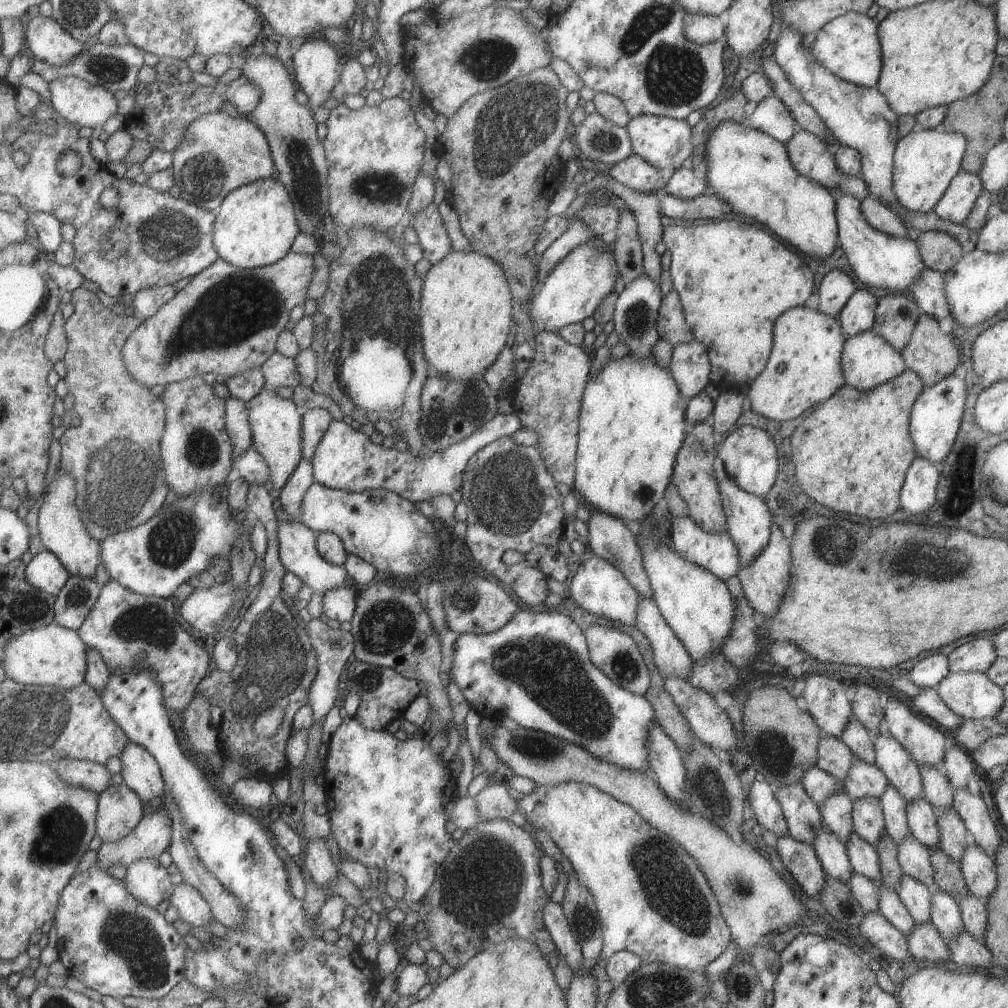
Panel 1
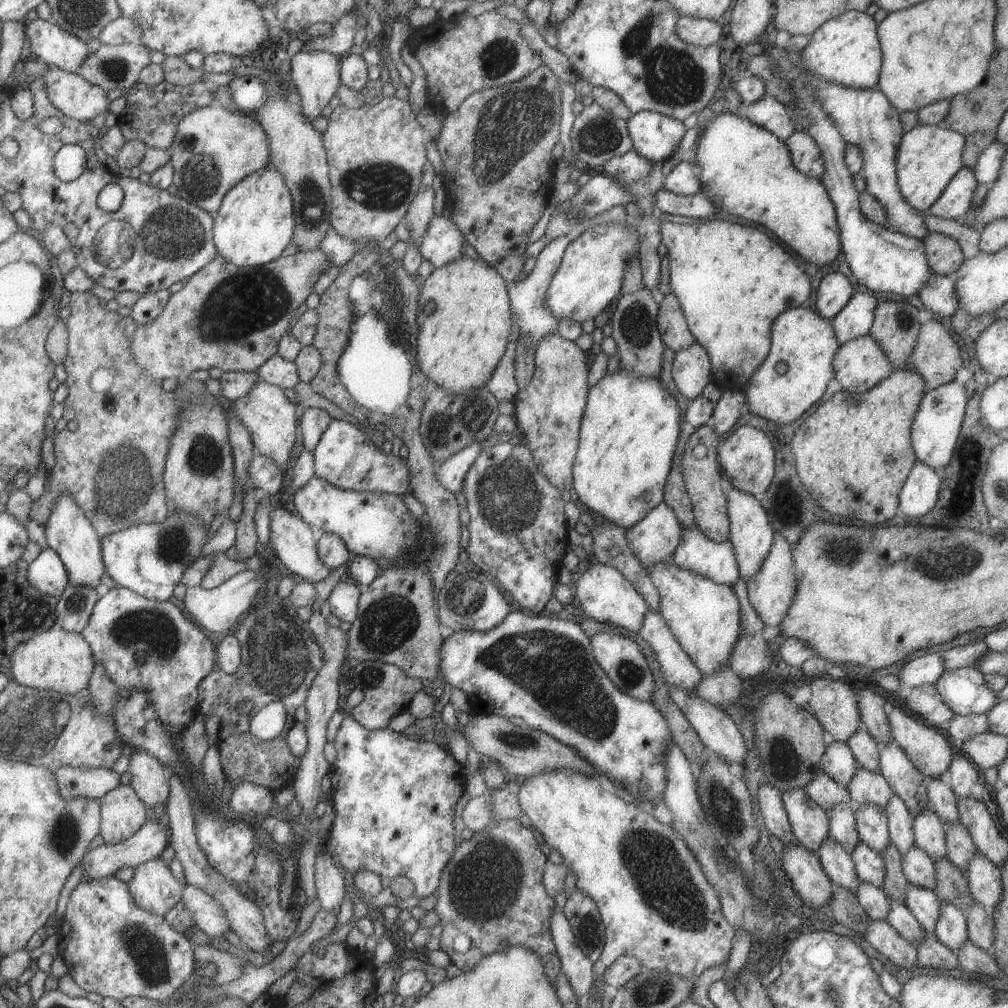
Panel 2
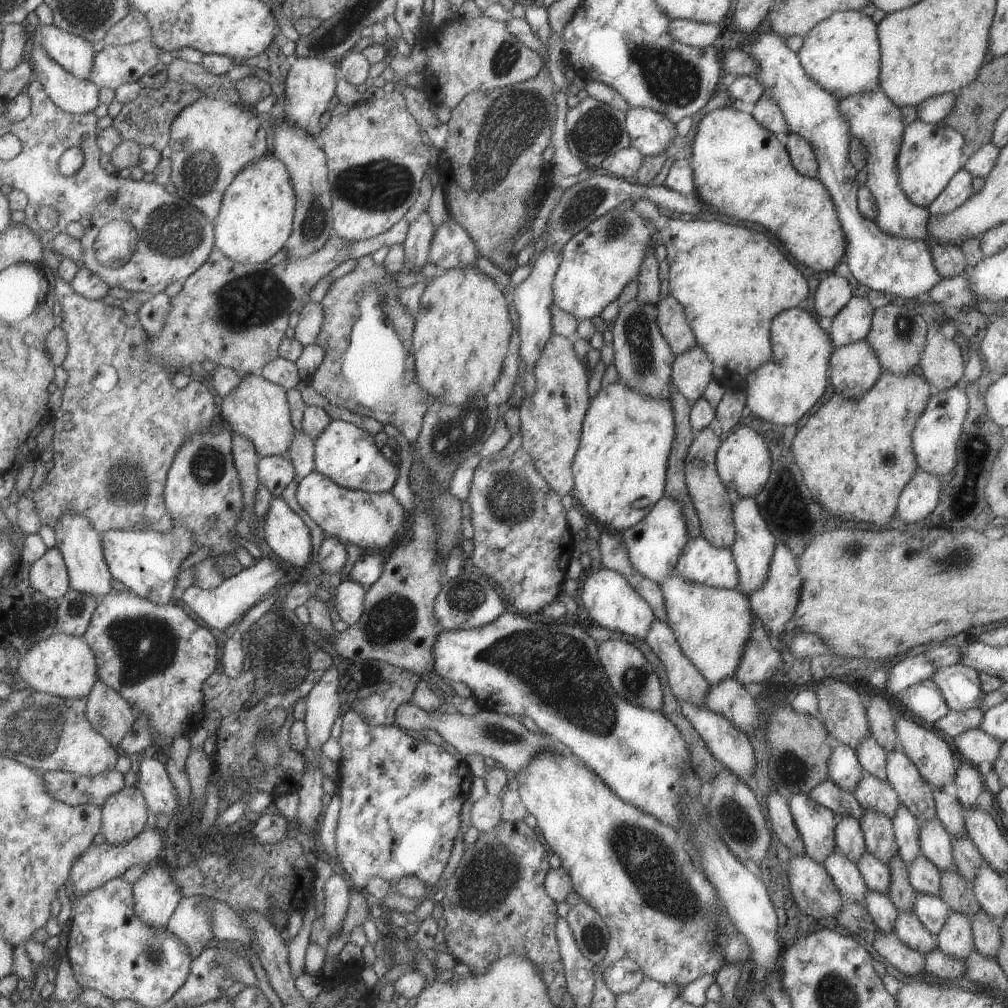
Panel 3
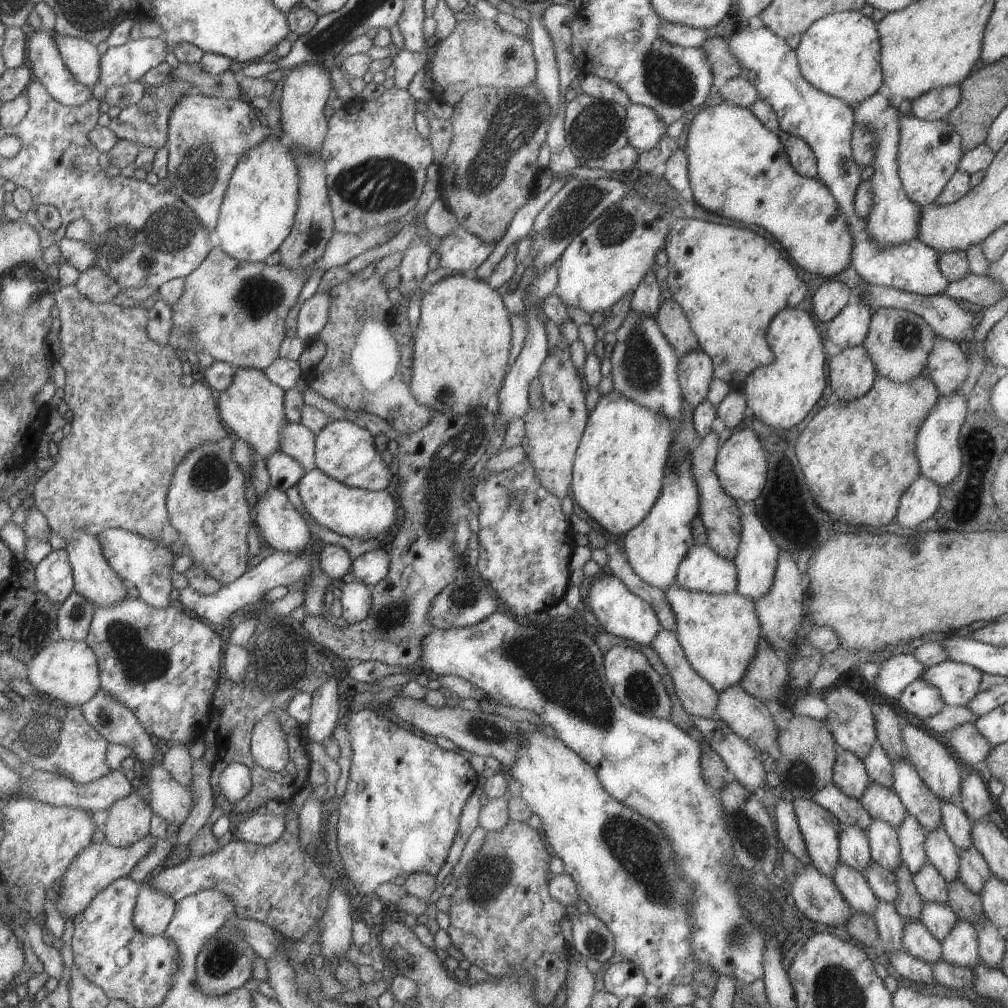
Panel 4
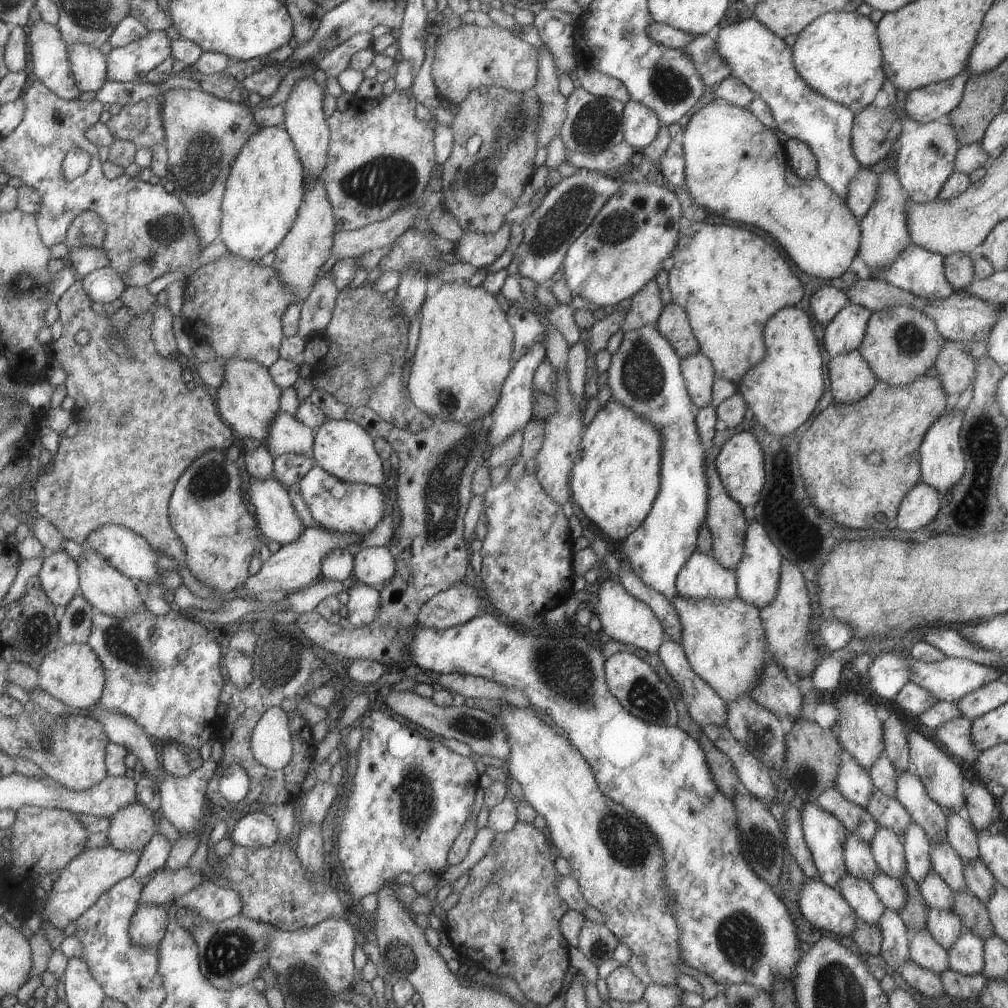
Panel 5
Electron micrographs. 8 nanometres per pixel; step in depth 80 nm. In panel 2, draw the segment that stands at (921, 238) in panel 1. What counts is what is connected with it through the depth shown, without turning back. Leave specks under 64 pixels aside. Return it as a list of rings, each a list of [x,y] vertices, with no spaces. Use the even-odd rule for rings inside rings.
[[[929,233],[923,244],[928,265],[935,274],[953,276],[964,261],[957,241],[944,234]]]

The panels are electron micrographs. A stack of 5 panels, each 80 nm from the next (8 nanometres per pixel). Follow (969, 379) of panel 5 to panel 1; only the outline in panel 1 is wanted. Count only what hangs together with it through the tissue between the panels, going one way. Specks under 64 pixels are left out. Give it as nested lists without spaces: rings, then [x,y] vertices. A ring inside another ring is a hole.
[[[925,314],[918,316],[911,338],[900,355],[906,368],[919,376],[924,387],[933,386],[942,378],[951,375],[953,369],[960,363],[959,352],[951,336],[941,330],[936,318]]]

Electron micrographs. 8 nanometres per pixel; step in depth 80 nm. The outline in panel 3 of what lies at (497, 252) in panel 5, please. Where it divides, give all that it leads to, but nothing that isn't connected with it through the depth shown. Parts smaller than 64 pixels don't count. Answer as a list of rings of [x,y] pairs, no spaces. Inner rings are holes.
[[[445,221],[434,229],[430,249],[428,250],[428,262],[433,262],[439,271],[477,268],[475,262],[477,262],[479,255],[479,251],[467,231],[462,226],[459,226],[456,221]]]

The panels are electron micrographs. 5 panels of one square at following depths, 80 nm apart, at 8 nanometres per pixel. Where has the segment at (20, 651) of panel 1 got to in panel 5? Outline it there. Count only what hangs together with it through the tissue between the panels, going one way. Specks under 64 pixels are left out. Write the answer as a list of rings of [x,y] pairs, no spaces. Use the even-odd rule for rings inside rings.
[[[73,643],[56,648],[44,657],[37,669],[43,690],[73,707],[77,712],[89,712],[102,699],[106,689],[106,668],[99,655],[85,643]]]

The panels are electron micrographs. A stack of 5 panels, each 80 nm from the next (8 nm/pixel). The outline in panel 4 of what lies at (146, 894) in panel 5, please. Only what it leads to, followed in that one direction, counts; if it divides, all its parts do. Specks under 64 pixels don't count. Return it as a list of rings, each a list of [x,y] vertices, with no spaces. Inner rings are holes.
[[[289,803],[286,806],[285,830],[270,845],[256,845],[233,839],[211,854],[191,854],[188,860],[185,859],[182,863],[158,870],[157,875],[151,876],[147,880],[148,887],[173,899],[174,902],[200,890],[220,890],[233,901],[235,916],[240,919],[253,919],[258,923],[274,928],[293,941],[300,940],[301,936],[313,924],[317,924],[317,921],[325,914],[332,885],[321,873],[321,865],[316,864],[315,860],[299,846],[298,822],[293,817],[293,812],[288,809]]]

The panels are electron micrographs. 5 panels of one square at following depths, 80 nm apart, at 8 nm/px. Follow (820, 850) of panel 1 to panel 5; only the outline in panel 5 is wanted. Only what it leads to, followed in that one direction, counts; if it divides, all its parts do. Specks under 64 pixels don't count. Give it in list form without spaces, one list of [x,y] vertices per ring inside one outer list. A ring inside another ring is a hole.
[[[846,872],[839,881],[838,891],[849,903],[857,918],[867,924],[877,926],[879,917],[886,908],[868,882]]]

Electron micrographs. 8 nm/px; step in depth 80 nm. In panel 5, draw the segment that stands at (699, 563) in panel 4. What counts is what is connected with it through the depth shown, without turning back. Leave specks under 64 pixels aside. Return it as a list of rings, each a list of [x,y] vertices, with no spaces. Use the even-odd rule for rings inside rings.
[[[695,551],[681,567],[676,576],[676,594],[684,599],[731,600],[737,597],[736,576],[732,570],[723,568],[713,556]]]

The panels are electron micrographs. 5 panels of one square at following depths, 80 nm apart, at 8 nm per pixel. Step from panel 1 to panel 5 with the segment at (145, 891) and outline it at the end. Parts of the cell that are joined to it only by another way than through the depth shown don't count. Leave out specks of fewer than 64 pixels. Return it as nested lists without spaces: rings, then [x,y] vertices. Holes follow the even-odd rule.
[[[141,905],[132,918],[130,936],[139,947],[157,947],[166,931],[167,913],[164,905]]]

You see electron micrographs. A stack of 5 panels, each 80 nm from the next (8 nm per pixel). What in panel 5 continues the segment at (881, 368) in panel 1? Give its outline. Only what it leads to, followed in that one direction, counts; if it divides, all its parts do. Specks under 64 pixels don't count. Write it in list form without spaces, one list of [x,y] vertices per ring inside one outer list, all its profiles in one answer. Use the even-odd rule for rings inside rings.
[[[858,349],[831,357],[828,373],[832,402],[841,405],[857,402],[877,381]]]

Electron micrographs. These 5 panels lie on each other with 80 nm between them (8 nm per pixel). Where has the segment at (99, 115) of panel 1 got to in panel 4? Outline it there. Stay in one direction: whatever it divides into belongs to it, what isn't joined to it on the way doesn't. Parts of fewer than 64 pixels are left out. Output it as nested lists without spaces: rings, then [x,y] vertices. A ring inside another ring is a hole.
[[[43,26],[42,29],[33,30],[28,46],[30,66],[32,67],[35,79],[51,91],[51,94],[64,105],[81,106],[84,105],[91,97],[91,88],[80,83],[71,69],[66,65],[62,52],[59,50],[58,40],[56,39],[56,30],[48,29]]]

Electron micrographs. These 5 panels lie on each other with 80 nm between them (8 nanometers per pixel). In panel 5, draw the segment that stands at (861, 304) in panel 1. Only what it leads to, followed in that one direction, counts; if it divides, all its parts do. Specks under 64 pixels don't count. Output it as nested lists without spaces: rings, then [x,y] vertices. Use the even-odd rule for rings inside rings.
[[[847,303],[824,325],[823,348],[830,357],[858,348],[871,316],[867,308]]]

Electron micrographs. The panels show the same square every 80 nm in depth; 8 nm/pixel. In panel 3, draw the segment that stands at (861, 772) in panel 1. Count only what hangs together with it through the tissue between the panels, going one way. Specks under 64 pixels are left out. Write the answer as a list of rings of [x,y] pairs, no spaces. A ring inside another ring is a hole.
[[[864,774],[851,793],[865,811],[875,811],[892,819],[900,805],[897,793],[887,781]]]

